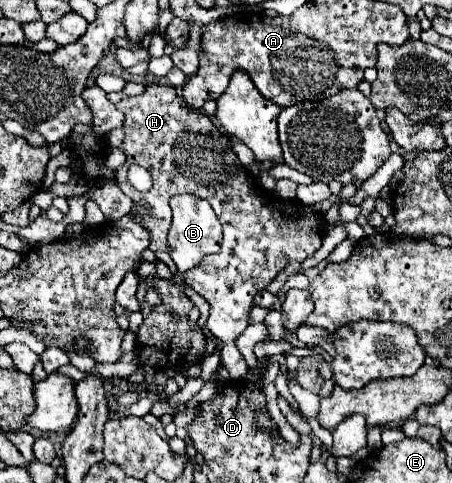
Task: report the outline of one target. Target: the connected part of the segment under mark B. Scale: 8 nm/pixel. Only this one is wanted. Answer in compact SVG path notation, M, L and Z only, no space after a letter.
M174 195L170 199L170 207L172 207L172 227L168 231L168 251L178 267L174 281L184 281L182 279L184 271L198 265L204 255L220 251L222 229L220 229L220 221L218 221L214 209L204 199L198 199L194 195Z

